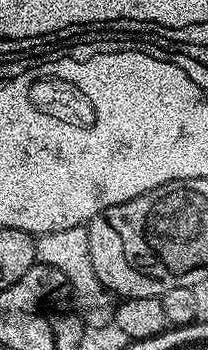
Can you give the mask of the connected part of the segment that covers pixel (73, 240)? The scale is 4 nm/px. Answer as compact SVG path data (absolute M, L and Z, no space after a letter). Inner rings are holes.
M86 226L57 229L57 233L38 236L35 241L35 257L38 262L53 269L61 269L61 273L65 273L71 286L71 298L84 327L100 328L114 324L117 296L105 285L101 285L101 277L93 273L93 261L89 258L89 233Z

